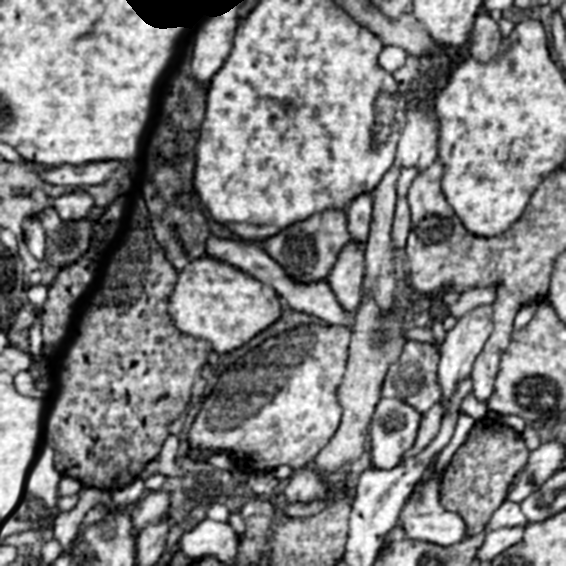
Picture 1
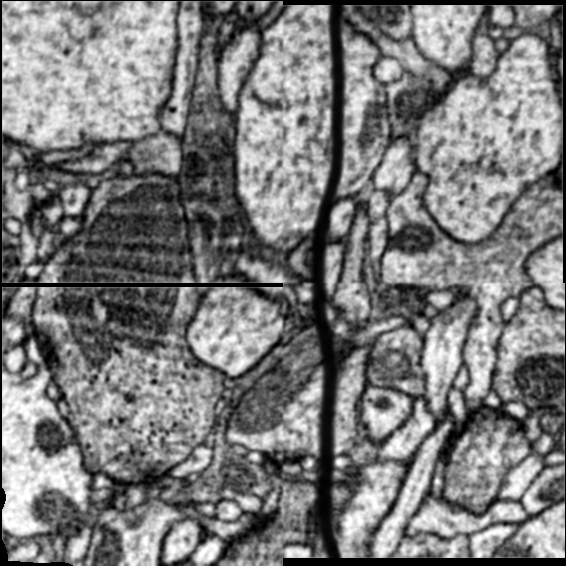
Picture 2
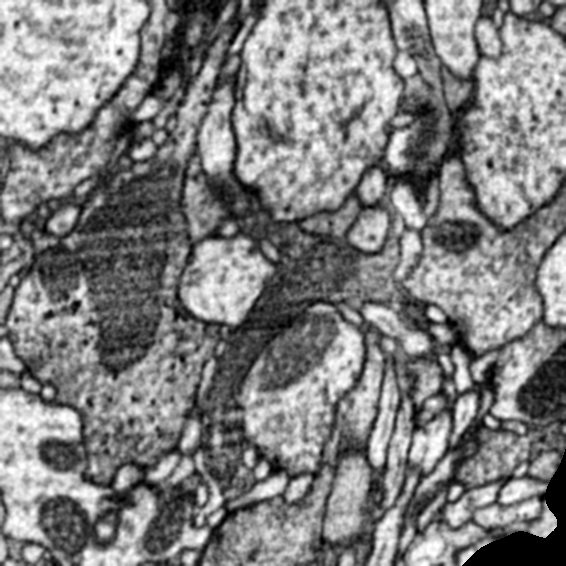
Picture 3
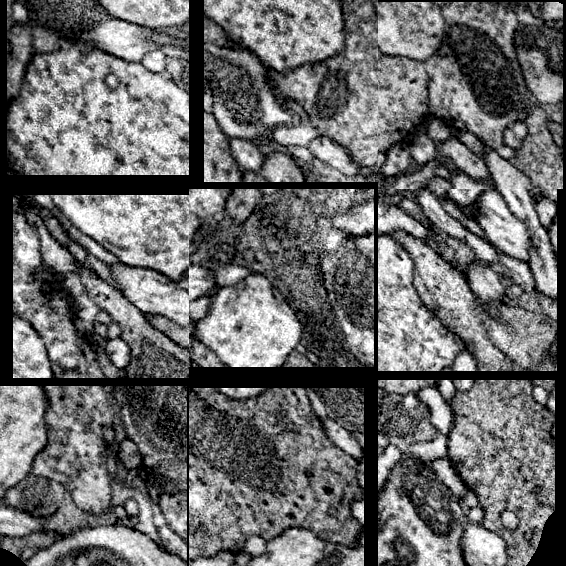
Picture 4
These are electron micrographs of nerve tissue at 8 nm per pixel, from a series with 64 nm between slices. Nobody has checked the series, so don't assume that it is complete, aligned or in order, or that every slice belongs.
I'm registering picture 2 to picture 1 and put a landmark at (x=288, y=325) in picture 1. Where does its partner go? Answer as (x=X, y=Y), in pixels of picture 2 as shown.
(x=301, y=330)

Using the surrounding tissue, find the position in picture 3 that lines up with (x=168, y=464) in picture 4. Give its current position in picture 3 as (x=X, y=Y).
(x=72, y=262)

